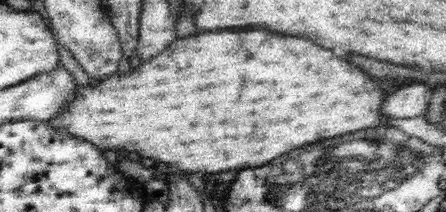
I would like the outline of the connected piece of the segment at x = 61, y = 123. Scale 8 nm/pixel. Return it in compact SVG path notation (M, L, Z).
M251 29L251 31L209 31L209 33L196 33L189 37L175 38L165 49L154 56L149 56L147 61L139 64L137 69L129 69L125 75L117 75L117 72L109 77L99 80L99 83L79 87L75 99L69 101L69 105L61 109L57 116L50 119L50 127L70 133L77 140L89 141L99 149L107 151L135 151L141 157L149 157L153 161L183 169L187 173L221 173L229 169L247 169L247 167L261 167L273 157L279 157L281 153L287 153L289 149L297 149L301 145L309 145L313 141L325 139L325 137L339 137L345 133L353 133L357 129L369 129L375 127L381 121L379 107L385 97L373 89L373 81L355 65L345 65L343 59L331 57L327 49L319 49L311 41L301 41L295 37L283 37L265 29Z

